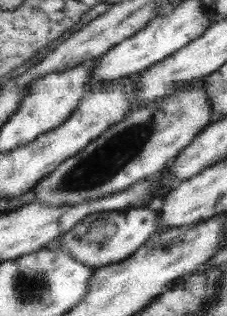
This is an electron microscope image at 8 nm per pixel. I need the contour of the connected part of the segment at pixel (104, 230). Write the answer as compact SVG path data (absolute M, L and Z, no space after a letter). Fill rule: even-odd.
M127 208L118 211L100 211L92 213L80 221L73 229L61 235L58 241L50 246L63 248L78 262L93 269L108 266L124 260L137 252L152 235L158 233L158 212L151 208Z

